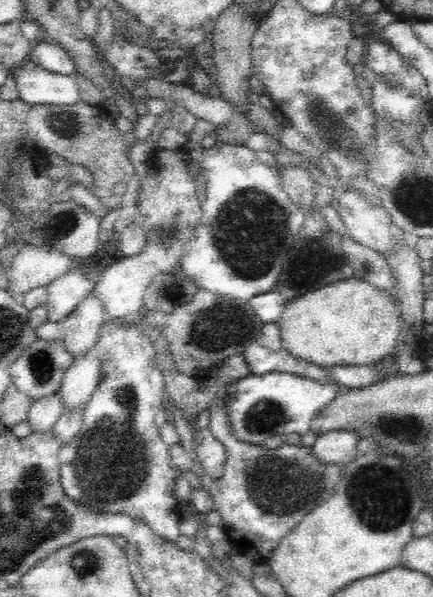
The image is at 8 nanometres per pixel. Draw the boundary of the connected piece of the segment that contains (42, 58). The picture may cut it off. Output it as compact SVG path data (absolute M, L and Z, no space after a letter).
M41 38L33 44L28 58L44 70L64 76L73 76L77 70L70 55L61 47Z

